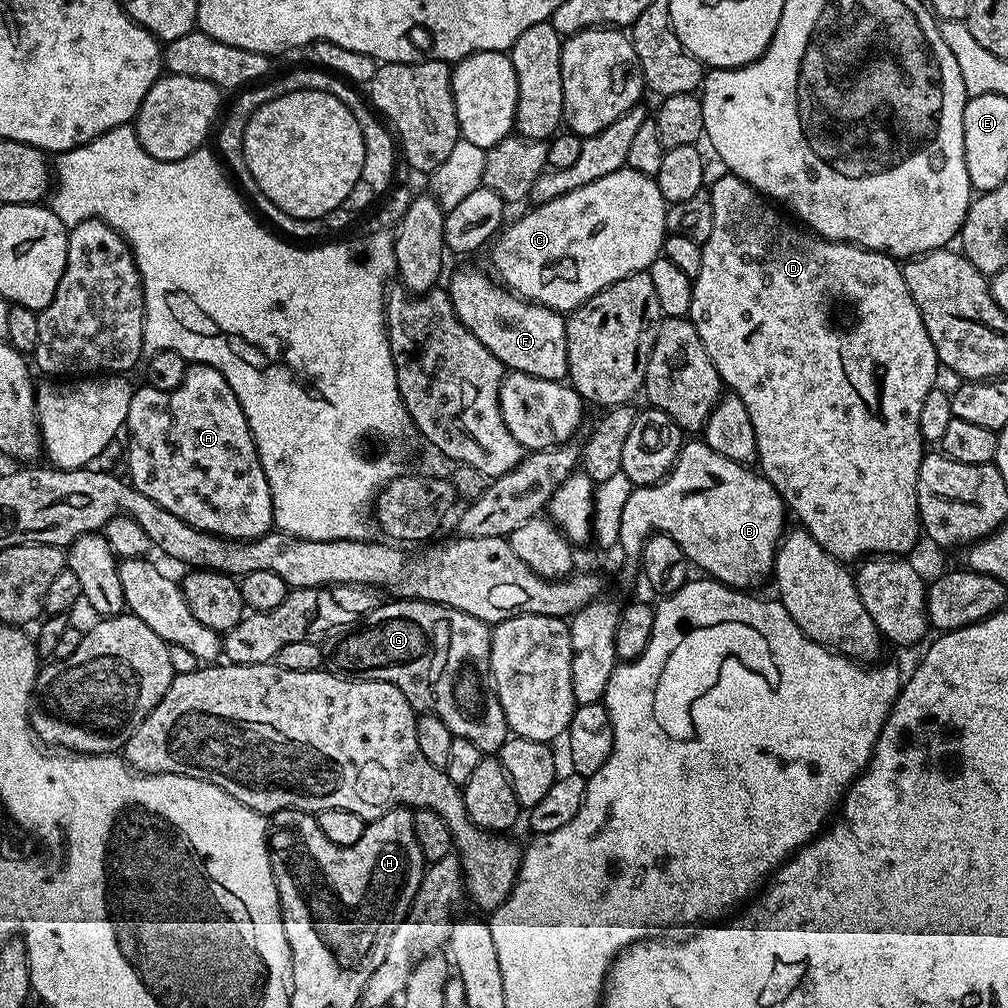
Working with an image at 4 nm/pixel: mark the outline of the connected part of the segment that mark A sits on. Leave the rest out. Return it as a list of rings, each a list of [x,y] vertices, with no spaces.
[[[189,363],[182,382],[178,386],[174,386],[174,390],[154,390],[147,386],[137,387],[130,398],[126,436],[127,432],[129,476],[127,479],[133,488],[146,494],[146,498],[158,502],[158,506],[162,506],[162,510],[170,510],[170,514],[174,514],[174,518],[180,518],[182,522],[194,526],[200,532],[208,532],[211,536],[223,536],[226,540],[256,540],[259,536],[266,535],[273,527],[270,486],[266,482],[266,474],[260,465],[260,455],[256,449],[248,419],[234,390],[230,390],[230,382],[226,382],[226,378],[222,378],[222,374],[218,370],[214,370],[214,366]]]

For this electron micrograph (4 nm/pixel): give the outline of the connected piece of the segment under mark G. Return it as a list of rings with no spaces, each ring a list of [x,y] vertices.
[[[392,598],[392,601],[381,603],[379,608],[375,608],[369,616],[364,617],[355,626],[349,627],[347,630],[341,631],[335,637],[336,641],[332,644],[332,652],[330,648],[330,664],[337,673],[343,674],[349,678],[359,678],[361,680],[381,680],[382,682],[390,682],[394,686],[398,686],[398,690],[402,690],[402,694],[406,694],[406,698],[412,703],[413,709],[420,714],[432,714],[442,722],[446,722],[446,726],[451,730],[453,736],[461,736],[470,742],[474,742],[474,746],[478,746],[481,754],[499,753],[500,747],[508,741],[510,735],[508,723],[506,722],[506,714],[502,714],[502,706],[498,702],[493,685],[490,683],[490,646],[492,645],[492,628],[485,624],[483,620],[474,618],[470,614],[466,614],[457,608],[447,608],[441,604],[431,604],[428,600],[414,600],[411,598]]]

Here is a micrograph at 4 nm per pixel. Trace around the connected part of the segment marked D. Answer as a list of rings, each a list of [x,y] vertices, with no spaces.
[[[723,175],[710,184],[714,230],[710,230],[710,238],[702,245],[702,264],[692,282],[688,316],[698,330],[698,338],[702,338],[702,346],[706,346],[706,354],[710,354],[710,362],[714,362],[721,381],[727,387],[729,384],[732,387],[729,389],[742,398],[746,411],[750,413],[750,422],[754,422],[754,438],[758,442],[756,458],[759,471],[784,499],[787,511],[791,515],[793,512],[804,523],[801,524],[803,531],[809,532],[814,542],[818,542],[818,546],[822,546],[822,550],[829,552],[835,560],[849,562],[877,554],[908,554],[916,539],[922,536],[918,470],[926,455],[926,442],[920,433],[918,414],[922,414],[926,394],[937,383],[938,361],[918,306],[914,298],[910,298],[901,265],[885,252],[875,252],[859,244],[846,244],[843,240],[826,240],[795,223],[784,224],[783,218],[775,212],[777,209],[752,185],[740,176]]]

